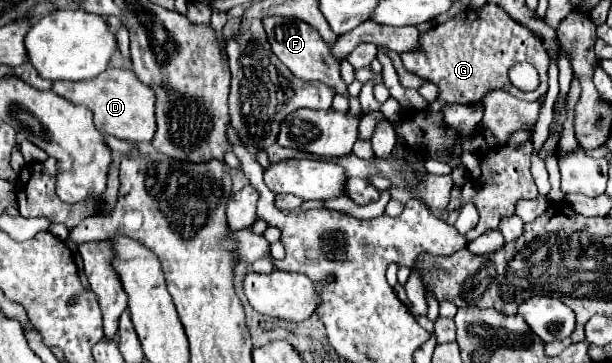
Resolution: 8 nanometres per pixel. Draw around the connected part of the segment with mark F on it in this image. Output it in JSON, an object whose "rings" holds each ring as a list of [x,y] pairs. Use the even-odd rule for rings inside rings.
{"rings":[[[266,17],[266,19],[262,19],[262,25],[266,29],[268,43],[270,43],[274,55],[292,71],[294,77],[298,77],[302,81],[320,81],[320,83],[332,87],[334,93],[348,99],[352,113],[361,112],[360,99],[348,95],[346,83],[340,77],[340,69],[338,69],[340,63],[336,63],[334,57],[330,57],[330,47],[322,41],[322,37],[318,35],[316,29],[312,29],[304,21],[298,21],[292,17]]]}

